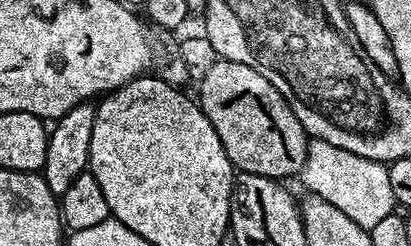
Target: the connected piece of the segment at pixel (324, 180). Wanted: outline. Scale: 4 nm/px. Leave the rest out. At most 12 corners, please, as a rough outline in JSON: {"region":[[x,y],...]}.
{"region":[[310,139],[310,193],[366,230],[394,211],[389,169]]}

